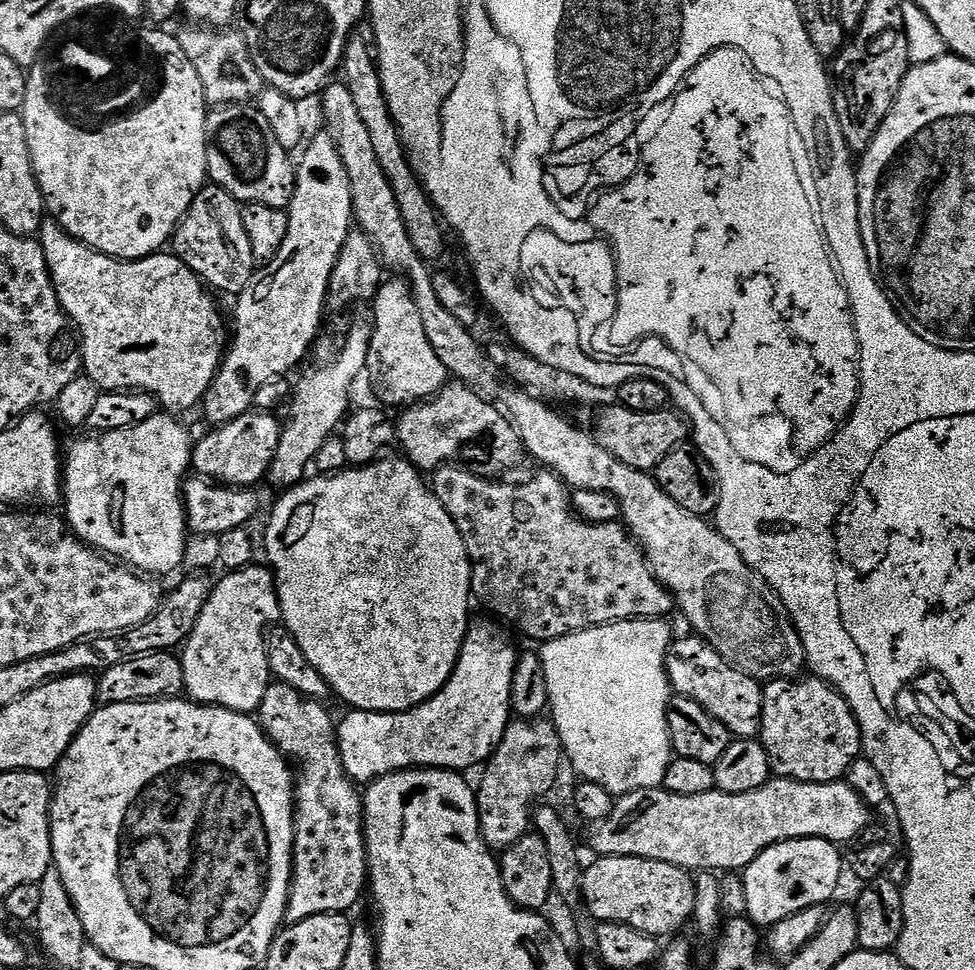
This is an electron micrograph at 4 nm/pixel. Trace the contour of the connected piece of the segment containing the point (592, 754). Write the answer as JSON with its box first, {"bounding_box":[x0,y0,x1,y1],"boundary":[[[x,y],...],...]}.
{"bounding_box":[539,620,674,798],"boundary":[[[623,620],[613,624],[603,624],[597,628],[587,628],[574,634],[566,634],[557,640],[547,641],[544,649],[539,649],[540,661],[546,670],[546,686],[548,687],[548,702],[550,705],[550,719],[556,726],[556,732],[564,747],[565,757],[572,760],[572,768],[580,775],[581,781],[589,780],[606,791],[611,792],[613,797],[619,798],[628,792],[637,792],[643,788],[658,788],[663,785],[666,778],[668,765],[674,759],[670,734],[668,733],[668,706],[670,703],[670,683],[668,681],[668,649],[671,648],[674,633],[668,629],[669,621],[659,620]]]}

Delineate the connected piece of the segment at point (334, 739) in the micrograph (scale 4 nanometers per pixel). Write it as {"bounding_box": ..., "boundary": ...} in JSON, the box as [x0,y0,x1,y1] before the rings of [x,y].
{"bounding_box":[258,682,368,925],"boundary":[[[273,682],[258,709],[264,733],[289,761],[298,765],[296,842],[292,851],[292,885],[284,915],[285,925],[297,924],[318,914],[351,913],[351,908],[368,888],[364,797],[344,770],[338,724],[324,708],[327,707],[321,701],[303,696],[294,686]]]}

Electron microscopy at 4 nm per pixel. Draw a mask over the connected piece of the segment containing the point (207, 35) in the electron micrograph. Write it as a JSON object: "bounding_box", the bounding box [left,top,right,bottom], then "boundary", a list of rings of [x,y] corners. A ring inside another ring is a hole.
{"bounding_box":[178,26,266,106],"boundary":[[[188,26],[178,32],[178,39],[186,58],[194,62],[194,70],[198,70],[198,78],[202,78],[204,99],[212,106],[229,104],[247,104],[259,101],[266,85],[262,74],[258,74],[252,62],[252,55],[243,31],[213,30],[207,26]],[[224,64],[236,64],[233,68],[224,68]]]}

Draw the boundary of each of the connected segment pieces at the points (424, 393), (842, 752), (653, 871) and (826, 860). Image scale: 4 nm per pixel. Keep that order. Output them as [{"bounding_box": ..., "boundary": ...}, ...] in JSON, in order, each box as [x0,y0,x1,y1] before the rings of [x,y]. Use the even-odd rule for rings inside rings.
[{"bounding_box":[365,279,450,406],"boundary":[[[389,279],[381,284],[380,293],[375,298],[372,312],[376,320],[365,369],[372,376],[377,398],[381,402],[411,406],[435,396],[450,377],[426,336],[412,285],[407,279],[399,279]]]},{"bounding_box":[758,678,861,784],"boundary":[[[819,678],[804,679],[795,682],[770,680],[763,685],[764,701],[758,739],[764,745],[772,771],[777,777],[811,784],[835,784],[847,777],[855,760],[861,759],[860,724],[842,693]]]},{"bounding_box":[582,856,696,938],"boundary":[[[601,856],[593,859],[593,864],[582,872],[582,904],[592,915],[593,921],[605,924],[618,922],[634,926],[634,930],[642,930],[642,934],[657,938],[672,938],[685,923],[691,921],[694,910],[694,894],[696,882],[693,873],[686,868],[679,868],[670,862],[658,862],[654,858],[638,858],[637,856]]]},{"bounding_box":[742,838,840,926],"boundary":[[[818,838],[787,840],[760,852],[742,872],[747,919],[757,926],[771,926],[798,910],[827,905],[840,884],[840,852],[837,845]]]}]

